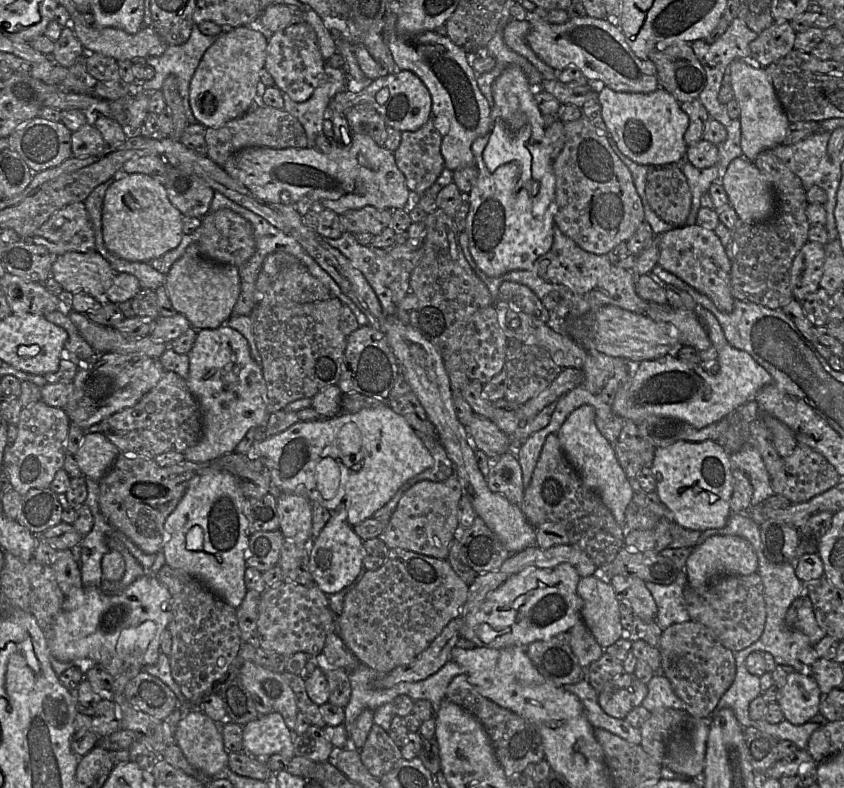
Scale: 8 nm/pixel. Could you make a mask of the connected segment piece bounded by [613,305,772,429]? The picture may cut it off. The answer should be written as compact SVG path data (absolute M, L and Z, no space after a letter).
M699 305L694 311L718 352L719 372L711 375L699 364L683 361L677 355L642 361L635 364L631 377L616 394L613 403L616 416L635 424L649 416L673 417L701 429L718 422L772 382L771 375L750 354L728 342L713 313Z

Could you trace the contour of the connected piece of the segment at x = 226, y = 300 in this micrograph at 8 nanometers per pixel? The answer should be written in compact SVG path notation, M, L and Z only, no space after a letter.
M190 244L165 276L164 287L178 314L184 315L193 329L214 329L232 316L241 293L239 270L202 256L198 244Z

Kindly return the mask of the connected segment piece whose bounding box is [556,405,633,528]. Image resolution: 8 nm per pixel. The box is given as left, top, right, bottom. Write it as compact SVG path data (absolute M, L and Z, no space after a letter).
M582 405L569 415L556 435L562 450L583 484L599 495L616 522L625 528L626 510L633 497L631 481L619 464L614 445L597 428L595 417L593 406Z

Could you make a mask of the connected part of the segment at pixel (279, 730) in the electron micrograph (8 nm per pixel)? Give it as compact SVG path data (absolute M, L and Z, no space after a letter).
M279 713L260 715L243 726L242 751L264 761L272 754L280 754L291 759L296 756L294 734Z

